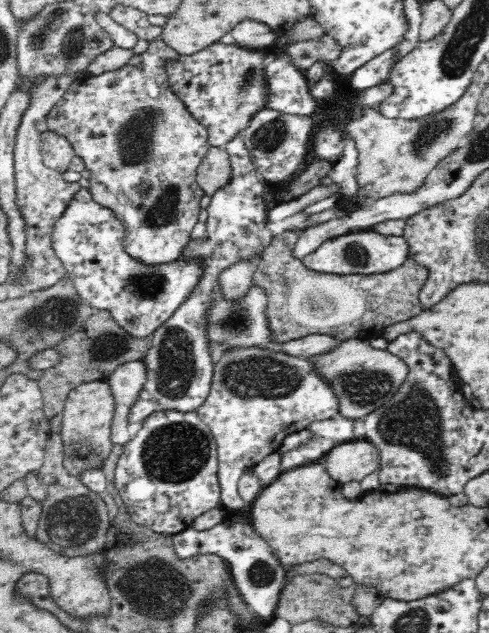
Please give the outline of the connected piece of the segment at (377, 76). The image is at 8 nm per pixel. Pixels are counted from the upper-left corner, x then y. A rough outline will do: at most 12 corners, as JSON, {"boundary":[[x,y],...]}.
{"boundary":[[397,49],[377,55],[352,73],[348,88],[358,91],[385,84]]}

